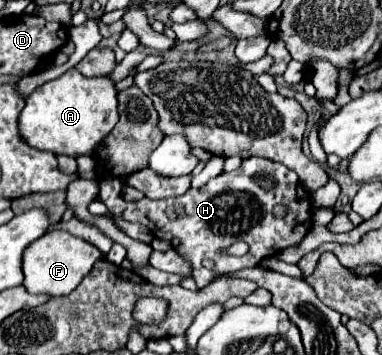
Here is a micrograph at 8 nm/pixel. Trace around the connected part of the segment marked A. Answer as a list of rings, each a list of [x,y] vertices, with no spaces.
[[[69,68],[63,76],[45,82],[27,98],[27,104],[19,116],[19,132],[23,140],[37,150],[77,158],[81,154],[93,154],[93,148],[105,140],[117,120],[119,110],[113,82],[107,76],[85,78],[75,68]]]

